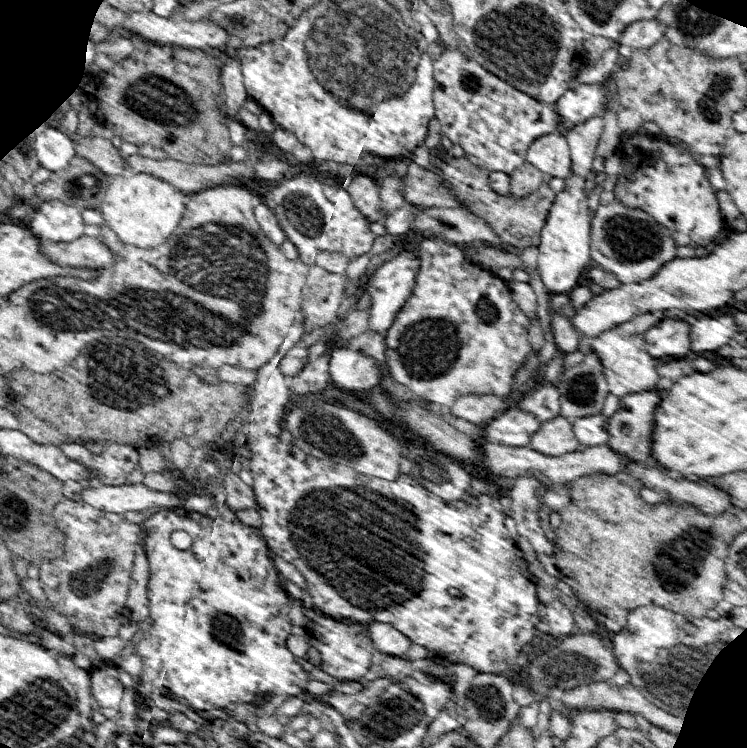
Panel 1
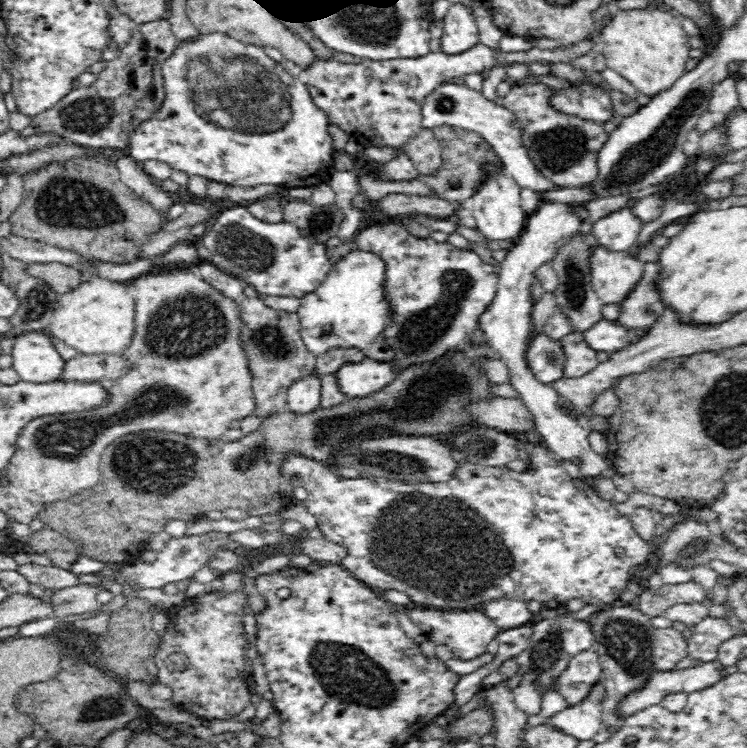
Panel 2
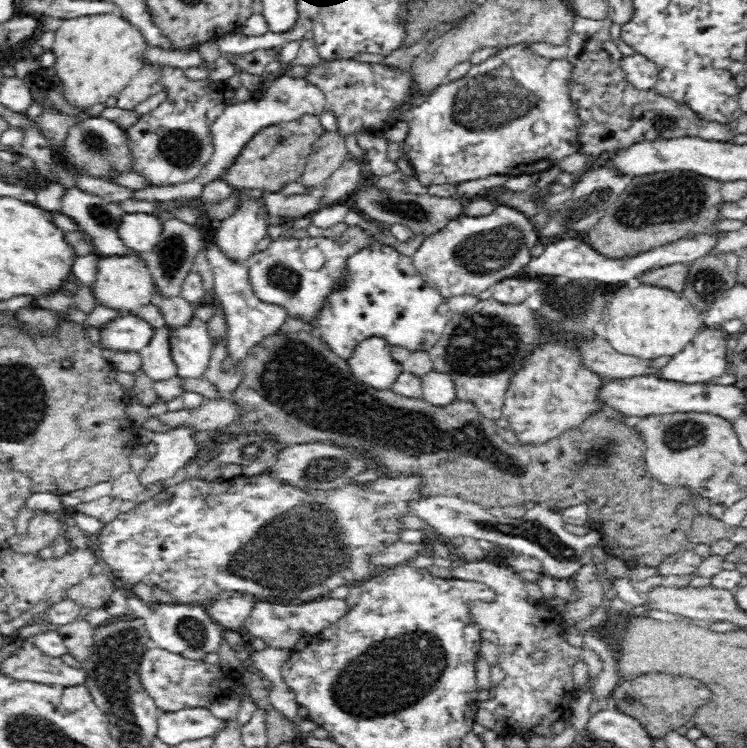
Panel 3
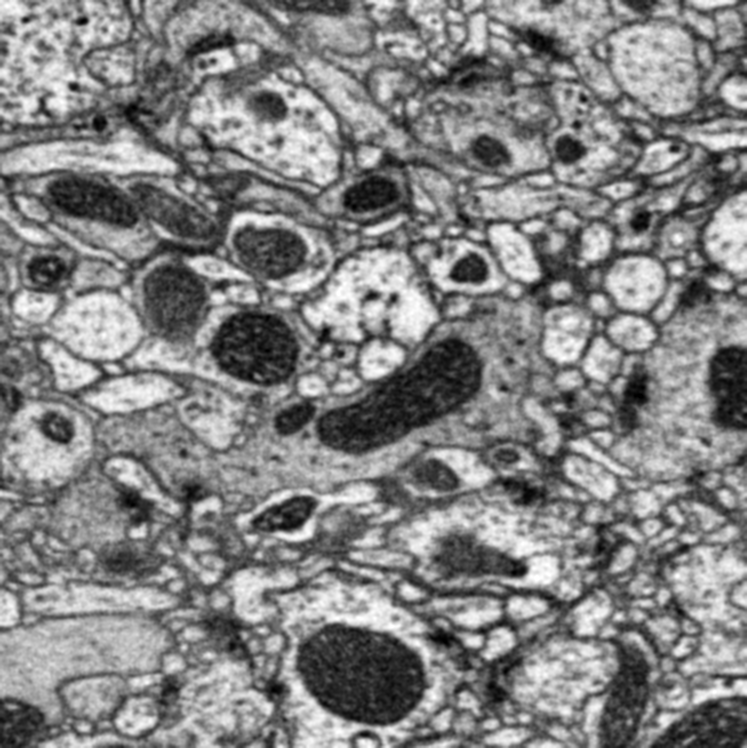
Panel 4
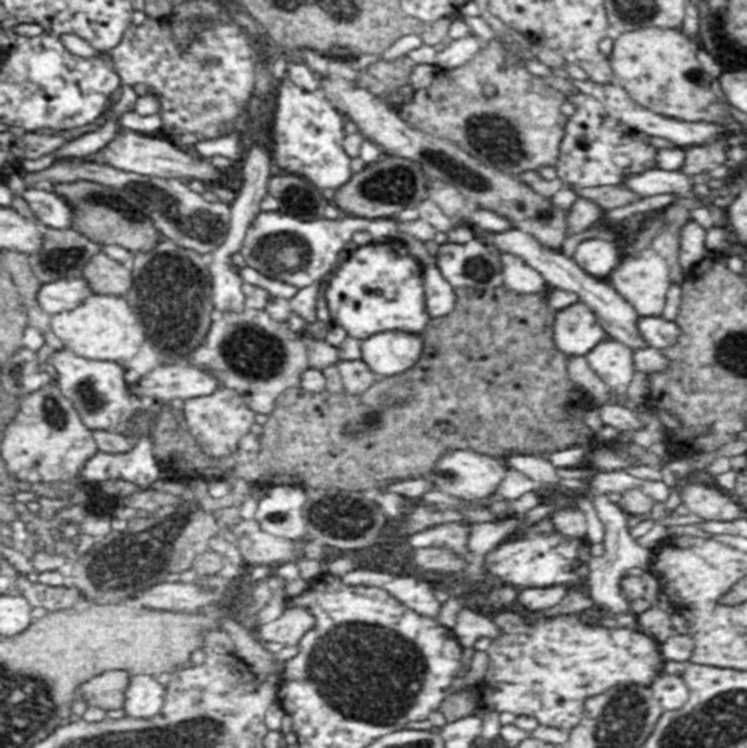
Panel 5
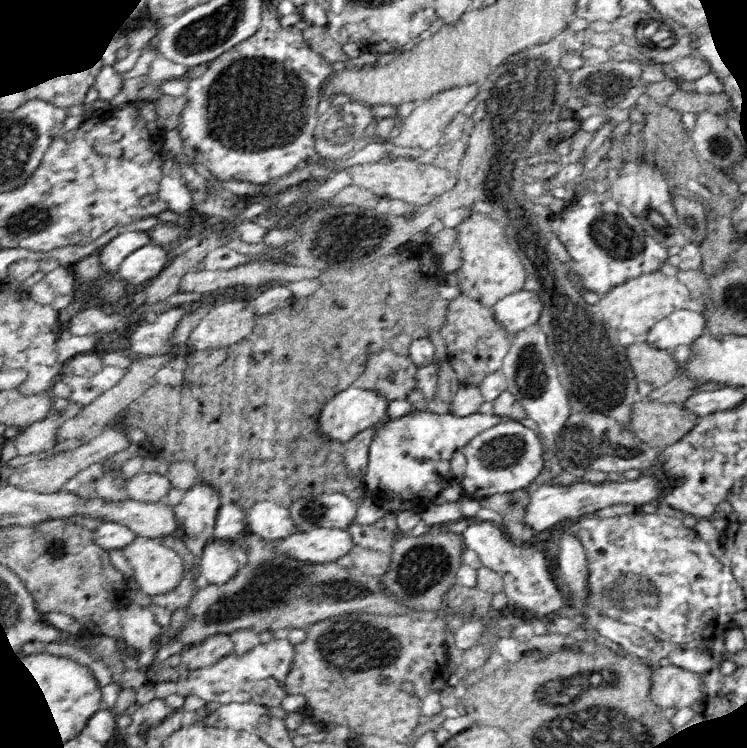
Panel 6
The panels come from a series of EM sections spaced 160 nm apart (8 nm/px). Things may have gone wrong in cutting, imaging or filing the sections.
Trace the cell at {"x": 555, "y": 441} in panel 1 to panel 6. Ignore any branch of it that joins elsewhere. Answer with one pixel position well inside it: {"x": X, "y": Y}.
{"x": 146, "y": 487}

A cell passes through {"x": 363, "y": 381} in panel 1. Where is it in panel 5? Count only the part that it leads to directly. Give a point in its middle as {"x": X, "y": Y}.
{"x": 390, "y": 352}

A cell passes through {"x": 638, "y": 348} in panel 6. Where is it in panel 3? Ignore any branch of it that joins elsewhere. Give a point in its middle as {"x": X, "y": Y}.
{"x": 672, "y": 278}

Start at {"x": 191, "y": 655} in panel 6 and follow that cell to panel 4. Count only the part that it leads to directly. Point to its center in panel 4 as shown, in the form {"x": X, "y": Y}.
{"x": 515, "y": 202}

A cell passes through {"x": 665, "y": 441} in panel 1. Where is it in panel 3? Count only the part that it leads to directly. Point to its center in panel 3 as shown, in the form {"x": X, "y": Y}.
{"x": 0, "y": 248}

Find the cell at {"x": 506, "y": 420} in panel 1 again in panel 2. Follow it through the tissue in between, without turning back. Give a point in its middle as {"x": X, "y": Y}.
{"x": 547, "y": 357}

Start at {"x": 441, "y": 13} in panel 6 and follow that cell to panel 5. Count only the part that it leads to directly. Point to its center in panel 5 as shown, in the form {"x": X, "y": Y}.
{"x": 145, "y": 697}

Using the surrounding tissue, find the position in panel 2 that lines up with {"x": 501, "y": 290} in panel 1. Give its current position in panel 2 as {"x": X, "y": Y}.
{"x": 454, "y": 253}

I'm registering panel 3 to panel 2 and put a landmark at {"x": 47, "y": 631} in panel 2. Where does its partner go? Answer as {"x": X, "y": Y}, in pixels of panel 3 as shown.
{"x": 699, "y": 631}

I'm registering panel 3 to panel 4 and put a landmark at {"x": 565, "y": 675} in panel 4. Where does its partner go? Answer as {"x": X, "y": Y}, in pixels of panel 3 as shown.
{"x": 181, "y": 675}

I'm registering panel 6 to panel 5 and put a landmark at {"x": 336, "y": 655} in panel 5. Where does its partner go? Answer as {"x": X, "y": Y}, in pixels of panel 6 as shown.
{"x": 294, "y": 102}

